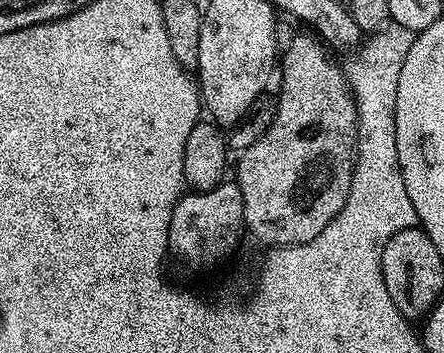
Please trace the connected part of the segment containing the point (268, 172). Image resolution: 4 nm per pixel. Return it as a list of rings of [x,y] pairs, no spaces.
[[[298,33],[290,42],[285,42],[284,48],[280,53],[280,77],[282,73],[282,90],[276,93],[276,115],[272,119],[272,127],[252,143],[252,147],[241,150],[238,161],[238,177],[236,183],[240,187],[240,195],[244,199],[244,225],[247,230],[250,229],[266,244],[266,247],[281,247],[284,245],[299,245],[308,243],[336,219],[336,215],[344,207],[348,199],[348,191],[352,187],[352,175],[354,174],[354,155],[358,147],[358,112],[354,95],[350,91],[350,83],[347,74],[329,57],[327,46],[323,44],[317,36],[309,37],[306,33]]]

